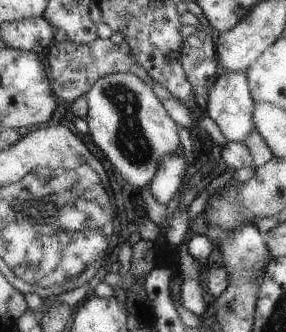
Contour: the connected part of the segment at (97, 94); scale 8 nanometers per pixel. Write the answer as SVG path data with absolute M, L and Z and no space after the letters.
M122 71L110 73L99 78L85 95L89 100L88 133L134 189L152 182L165 156L183 155L178 136L178 126L182 126L170 118L152 86L146 84L142 77Z

